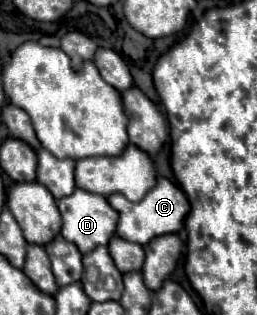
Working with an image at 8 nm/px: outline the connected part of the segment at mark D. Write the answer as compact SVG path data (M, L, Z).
M77 188L75 194L71 194L71 198L61 198L57 202L61 218L63 218L63 226L61 226L61 236L67 242L73 242L81 254L91 252L97 246L105 246L109 244L109 240L115 234L115 222L119 218L119 214L115 214L115 210L111 210L111 206L107 206L107 198L101 194L91 194L87 190Z

